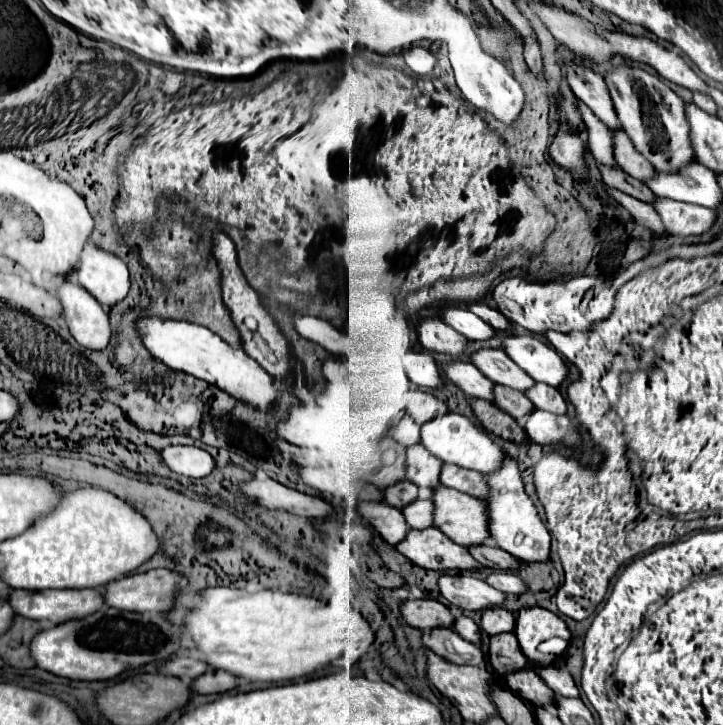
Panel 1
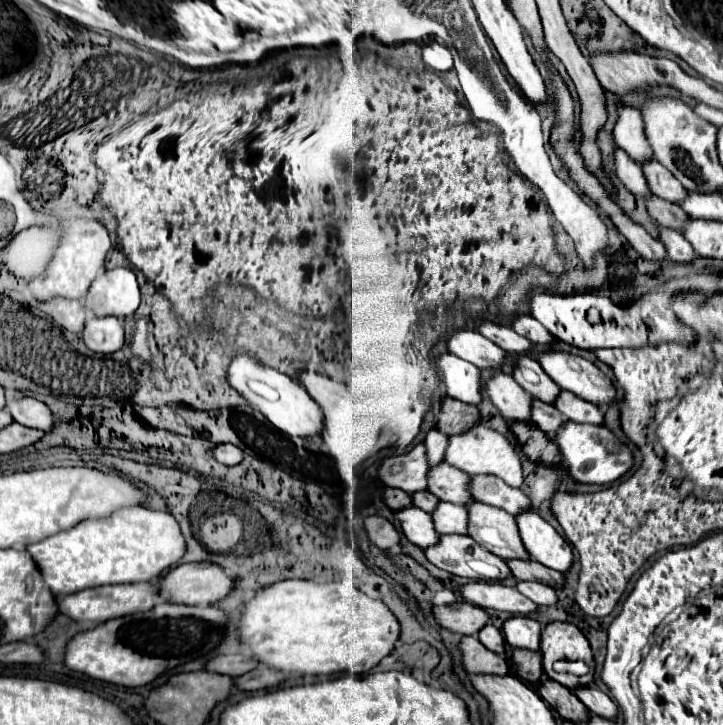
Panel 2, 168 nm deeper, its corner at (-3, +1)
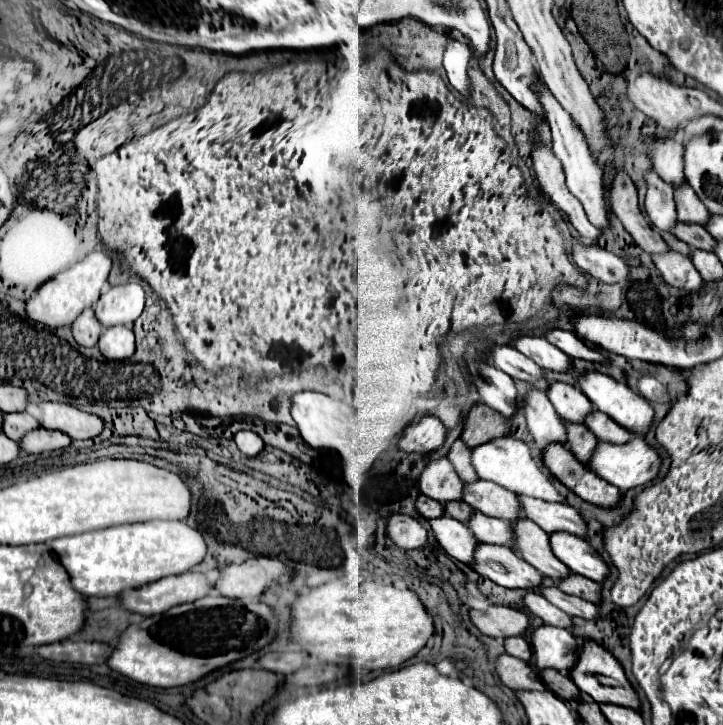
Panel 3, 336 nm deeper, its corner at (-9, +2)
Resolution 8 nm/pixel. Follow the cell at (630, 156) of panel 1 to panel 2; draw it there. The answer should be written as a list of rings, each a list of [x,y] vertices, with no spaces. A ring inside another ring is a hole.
[[[648,161],[646,165],[642,165],[642,169],[656,197],[662,197],[670,203],[682,203],[682,199],[686,199],[686,189],[672,177],[672,173],[664,165],[660,165],[658,161]]]

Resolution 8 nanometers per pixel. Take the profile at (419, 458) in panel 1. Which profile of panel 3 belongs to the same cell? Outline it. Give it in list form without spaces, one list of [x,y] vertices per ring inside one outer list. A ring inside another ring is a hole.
[[[488,480],[464,482],[462,484],[462,500],[470,504],[474,510],[484,512],[486,516],[502,518],[502,520],[516,520],[520,516],[520,508],[516,504],[516,494],[494,484]]]

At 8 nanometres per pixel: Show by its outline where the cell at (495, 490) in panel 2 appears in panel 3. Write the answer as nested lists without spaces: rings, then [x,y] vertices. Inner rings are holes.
[[[518,496],[520,510],[526,518],[536,522],[542,530],[550,532],[570,532],[586,538],[586,524],[582,516],[568,504],[544,502],[530,496]]]

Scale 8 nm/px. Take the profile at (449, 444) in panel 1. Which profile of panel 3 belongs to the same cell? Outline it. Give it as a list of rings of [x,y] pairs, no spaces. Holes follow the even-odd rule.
[[[502,436],[502,438],[490,440],[486,444],[474,446],[472,448],[472,466],[482,480],[496,482],[514,494],[524,494],[524,496],[532,496],[532,498],[540,498],[540,500],[548,500],[548,502],[564,502],[564,498],[556,492],[556,488],[548,480],[548,476],[542,474],[538,464],[532,460],[530,448],[514,436]]]

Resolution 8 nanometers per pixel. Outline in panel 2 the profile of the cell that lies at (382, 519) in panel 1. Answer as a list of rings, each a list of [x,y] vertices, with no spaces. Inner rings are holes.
[[[406,507],[396,511],[396,517],[400,521],[400,529],[402,533],[418,547],[428,549],[430,545],[438,543],[440,533],[434,529],[434,521],[432,515],[418,509],[418,507]]]

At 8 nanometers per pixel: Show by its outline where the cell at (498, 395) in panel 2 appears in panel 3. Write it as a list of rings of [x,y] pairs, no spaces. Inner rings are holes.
[[[530,390],[522,400],[522,410],[526,416],[528,432],[540,450],[550,442],[564,444],[564,424],[544,392]]]

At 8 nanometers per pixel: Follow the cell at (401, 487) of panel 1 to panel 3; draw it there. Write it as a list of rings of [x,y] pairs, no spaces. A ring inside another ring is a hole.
[[[450,500],[450,502],[444,502],[444,512],[450,518],[466,522],[470,518],[470,514],[472,514],[472,508],[468,504],[460,502],[460,500]]]

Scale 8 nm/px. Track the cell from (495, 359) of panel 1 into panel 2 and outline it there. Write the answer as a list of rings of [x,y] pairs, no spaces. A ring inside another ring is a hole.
[[[522,355],[516,369],[514,369],[514,379],[538,401],[542,403],[554,403],[560,395],[560,387],[542,371],[538,361],[534,361],[528,355]]]

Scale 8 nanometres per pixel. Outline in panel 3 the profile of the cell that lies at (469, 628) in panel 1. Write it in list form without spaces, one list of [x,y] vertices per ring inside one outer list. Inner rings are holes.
[[[508,636],[508,638],[504,638],[504,648],[506,648],[506,654],[516,656],[516,658],[520,658],[524,662],[530,662],[530,658],[532,658],[530,644],[522,636]]]

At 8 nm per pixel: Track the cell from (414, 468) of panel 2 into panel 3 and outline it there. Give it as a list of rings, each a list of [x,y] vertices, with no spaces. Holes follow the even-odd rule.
[[[444,456],[428,462],[418,478],[420,492],[438,502],[460,500],[460,484],[462,480],[458,478],[452,464]]]

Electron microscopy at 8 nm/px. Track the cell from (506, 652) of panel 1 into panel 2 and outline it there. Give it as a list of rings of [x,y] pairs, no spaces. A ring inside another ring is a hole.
[[[512,649],[512,663],[518,669],[518,677],[530,685],[538,685],[544,679],[542,669],[542,655],[526,651],[526,649]]]

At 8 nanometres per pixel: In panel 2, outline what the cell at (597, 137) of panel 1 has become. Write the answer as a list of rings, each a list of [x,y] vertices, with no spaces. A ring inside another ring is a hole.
[[[616,147],[614,151],[614,171],[618,175],[618,179],[638,197],[638,199],[648,199],[652,197],[650,193],[650,185],[646,185],[646,177],[642,173],[642,167],[632,161],[622,149]]]

